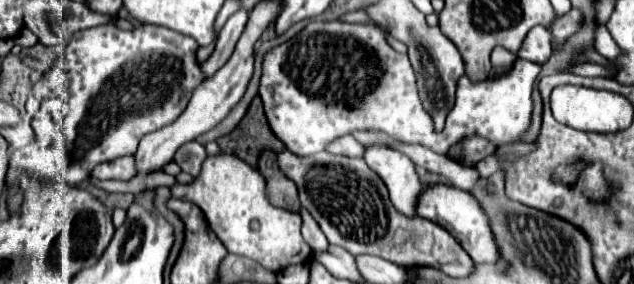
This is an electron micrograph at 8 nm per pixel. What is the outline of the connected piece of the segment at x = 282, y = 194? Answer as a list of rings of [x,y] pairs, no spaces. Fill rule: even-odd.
[[[265,150],[261,154],[261,158],[259,158],[259,172],[267,180],[269,200],[273,202],[273,206],[279,206],[279,208],[285,208],[285,210],[291,210],[291,212],[301,212],[297,186],[293,184],[293,180],[289,180],[281,172],[275,152],[267,152]]]

